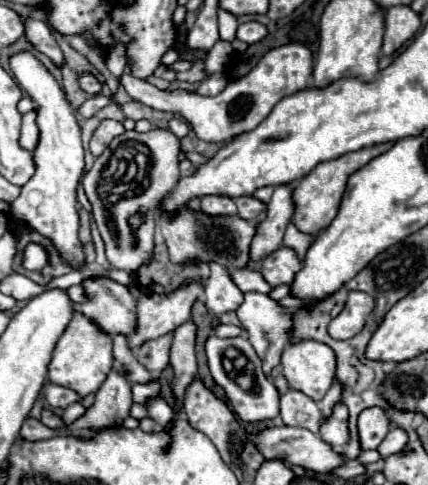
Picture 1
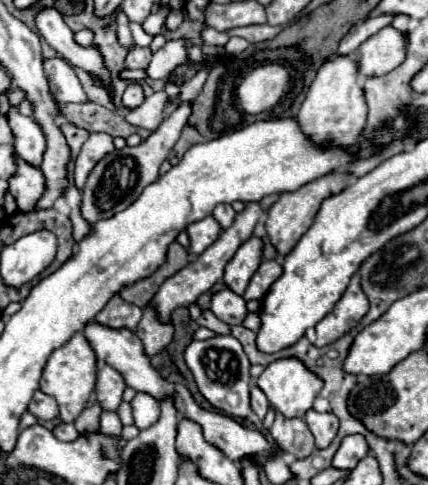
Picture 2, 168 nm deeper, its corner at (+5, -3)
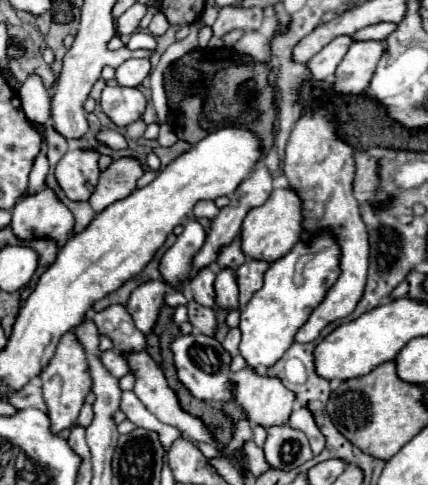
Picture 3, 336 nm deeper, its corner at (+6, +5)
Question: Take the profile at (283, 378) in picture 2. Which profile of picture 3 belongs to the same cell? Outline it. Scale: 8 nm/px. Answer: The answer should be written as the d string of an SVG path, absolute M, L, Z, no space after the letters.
M244 368L232 374L232 396L234 396L234 402L240 406L240 410L244 412L244 416L262 428L288 424L288 416L294 406L294 394L286 390L278 378L256 374L250 368Z

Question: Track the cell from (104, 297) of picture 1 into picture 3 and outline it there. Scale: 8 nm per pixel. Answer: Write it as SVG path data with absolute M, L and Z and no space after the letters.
M130 352L126 354L126 360L130 364L130 370L134 372L136 376L136 384L134 384L134 394L140 398L140 402L154 414L158 416L158 420L170 424L170 426L176 426L184 436L188 436L190 440L198 440L198 442L214 442L212 440L212 434L208 432L208 428L202 424L200 418L194 418L190 416L188 412L184 412L178 404L178 398L176 398L176 392L172 392L172 388L168 386L162 370L158 368L158 364L148 356L148 352Z

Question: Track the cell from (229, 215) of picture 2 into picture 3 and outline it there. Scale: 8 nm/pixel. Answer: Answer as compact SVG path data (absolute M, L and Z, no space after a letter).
M200 202L192 210L192 216L194 218L210 218L212 220L216 214L218 214L218 208L214 206L214 202Z

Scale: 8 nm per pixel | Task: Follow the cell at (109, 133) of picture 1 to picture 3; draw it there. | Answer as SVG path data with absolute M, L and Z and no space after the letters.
M70 150L56 164L54 176L64 194L74 202L86 202L96 188L100 176L98 170L98 152Z

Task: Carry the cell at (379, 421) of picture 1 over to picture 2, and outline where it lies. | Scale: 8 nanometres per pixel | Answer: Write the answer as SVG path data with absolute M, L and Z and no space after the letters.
M363 434L345 436L341 442L341 448L337 450L333 458L333 468L355 468L361 458L365 458L369 452L369 444Z

